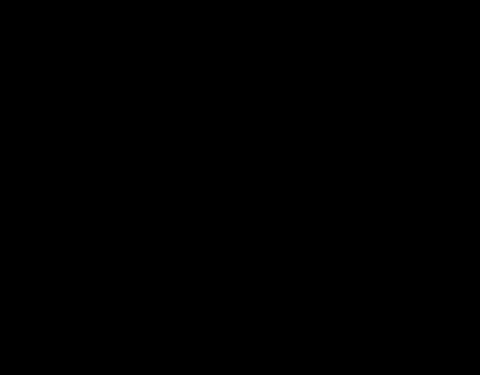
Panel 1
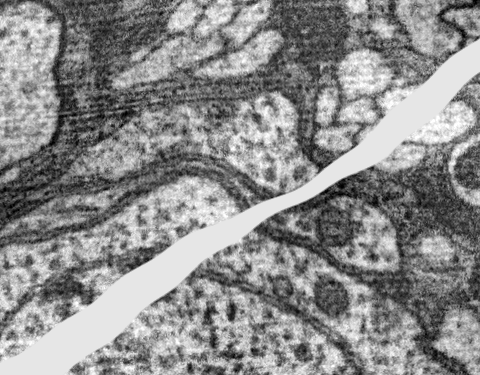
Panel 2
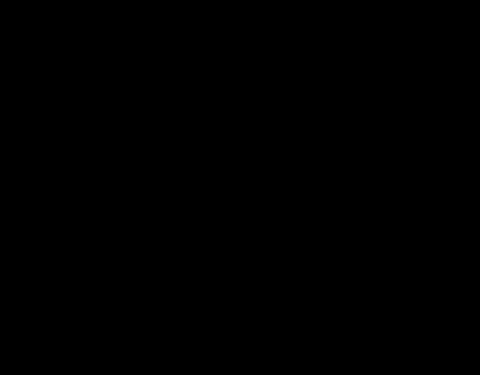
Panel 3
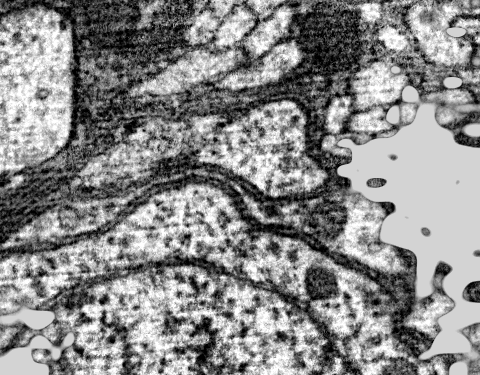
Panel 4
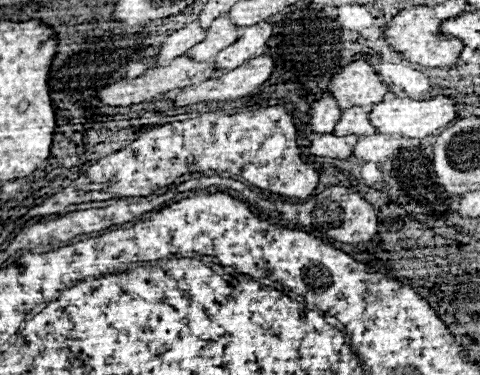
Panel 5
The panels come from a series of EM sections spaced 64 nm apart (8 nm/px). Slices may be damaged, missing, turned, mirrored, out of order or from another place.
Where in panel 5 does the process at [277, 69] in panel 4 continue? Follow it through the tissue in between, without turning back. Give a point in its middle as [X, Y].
[241, 82]

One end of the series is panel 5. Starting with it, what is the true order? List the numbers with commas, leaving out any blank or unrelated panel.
5, 2, 4

